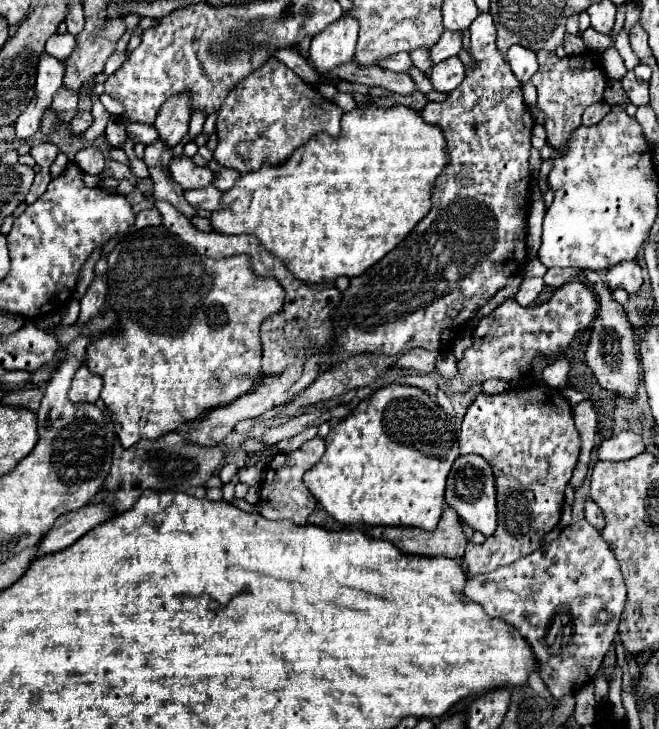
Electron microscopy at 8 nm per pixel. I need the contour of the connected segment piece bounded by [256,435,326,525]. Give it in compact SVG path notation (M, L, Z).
M316 435L314 439L306 441L296 451L276 455L266 471L266 477L264 477L264 483L260 489L260 501L256 503L256 511L266 519L288 519L296 525L306 525L306 519L316 509L318 501L308 491L308 487L302 483L302 475L320 461L324 451L326 451L326 443L322 437Z

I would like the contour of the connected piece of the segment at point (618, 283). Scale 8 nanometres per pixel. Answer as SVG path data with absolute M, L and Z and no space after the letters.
M636 261L628 263L618 263L616 267L610 267L606 275L608 287L614 289L626 289L628 293L636 293L642 285L642 269Z

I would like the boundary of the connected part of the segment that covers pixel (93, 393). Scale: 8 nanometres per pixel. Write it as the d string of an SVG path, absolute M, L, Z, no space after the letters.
M82 365L74 379L72 379L72 387L68 391L68 397L74 401L74 403L96 403L96 399L100 397L100 391L102 391L102 383L104 379L100 375L92 375L88 371L86 365Z

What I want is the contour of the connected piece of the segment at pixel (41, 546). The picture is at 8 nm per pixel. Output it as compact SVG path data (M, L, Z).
M84 505L80 511L72 511L62 515L54 527L38 541L36 557L44 557L48 553L56 553L78 541L84 533L104 523L112 515L112 507L106 505Z

